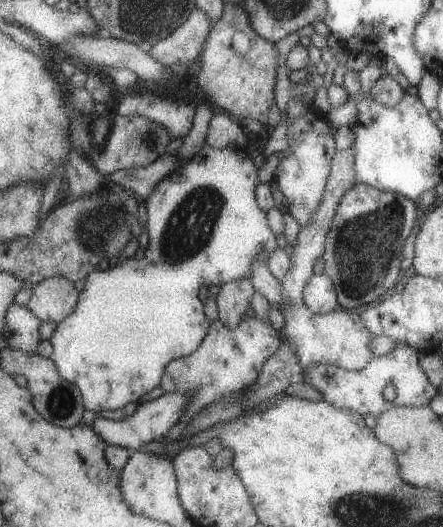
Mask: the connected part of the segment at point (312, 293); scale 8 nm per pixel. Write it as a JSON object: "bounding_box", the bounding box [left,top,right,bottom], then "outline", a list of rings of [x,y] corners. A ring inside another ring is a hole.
{"bounding_box":[302,273,339,314],"outline":[[[325,273],[314,274],[307,281],[302,299],[315,314],[325,314],[339,308],[333,281]]]}

